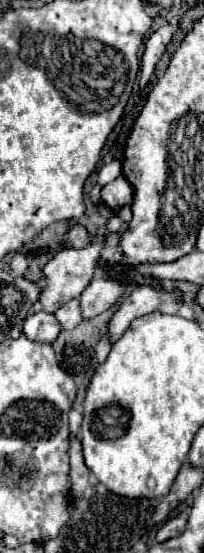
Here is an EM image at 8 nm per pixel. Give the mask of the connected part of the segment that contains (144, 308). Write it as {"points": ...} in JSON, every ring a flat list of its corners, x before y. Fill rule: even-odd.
{"points":[[139,285,115,311,115,315,109,321,107,333,115,333,115,337,121,337,133,319,153,311,159,311,163,315,175,315,177,309,179,309,179,297,175,293,157,291,151,285]]}

